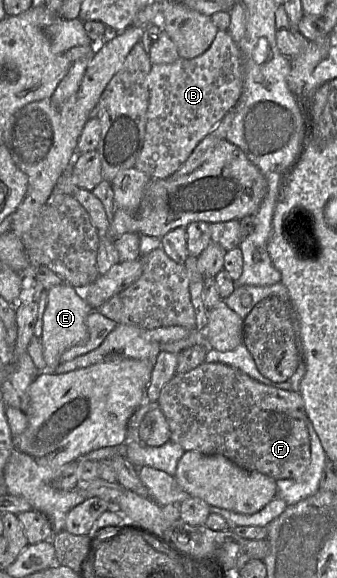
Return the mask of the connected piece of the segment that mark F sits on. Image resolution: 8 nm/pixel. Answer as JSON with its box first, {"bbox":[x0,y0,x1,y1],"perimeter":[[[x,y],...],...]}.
{"bbox":[157,362,311,481],"perimeter":[[[204,362],[188,372],[175,375],[161,390],[157,403],[168,421],[170,439],[181,445],[184,451],[222,455],[247,471],[262,473],[275,481],[300,478],[309,466],[311,452],[307,421],[310,420],[298,391],[260,383],[224,363]]]}

